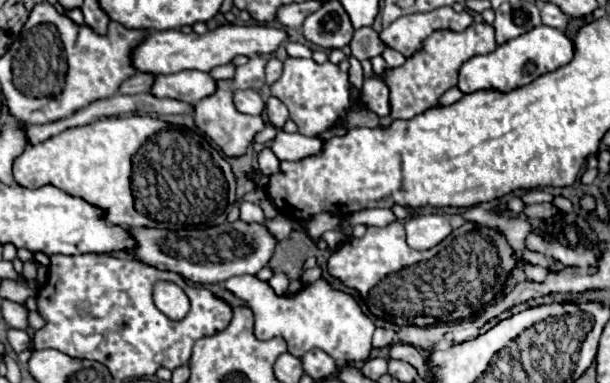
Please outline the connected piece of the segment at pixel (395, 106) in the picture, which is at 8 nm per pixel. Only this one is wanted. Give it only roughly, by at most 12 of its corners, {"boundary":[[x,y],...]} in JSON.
{"boundary":[[487,22],[433,32],[385,72],[391,118],[411,120],[497,48]]}

